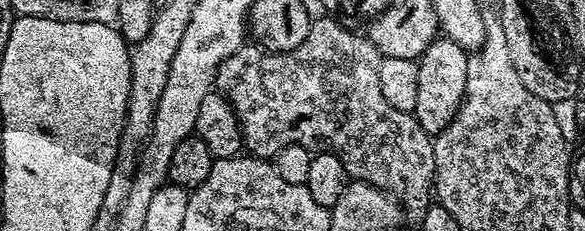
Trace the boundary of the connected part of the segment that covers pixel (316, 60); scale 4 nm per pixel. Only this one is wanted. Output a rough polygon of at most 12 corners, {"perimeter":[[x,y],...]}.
{"perimeter":[[335,17],[216,73],[243,149],[338,156],[349,179],[434,198],[433,135],[390,108],[379,48]]}

